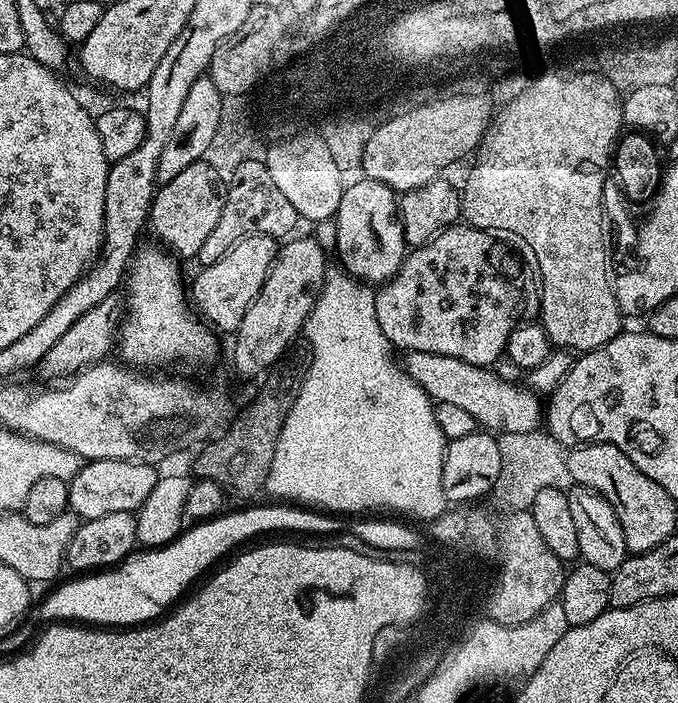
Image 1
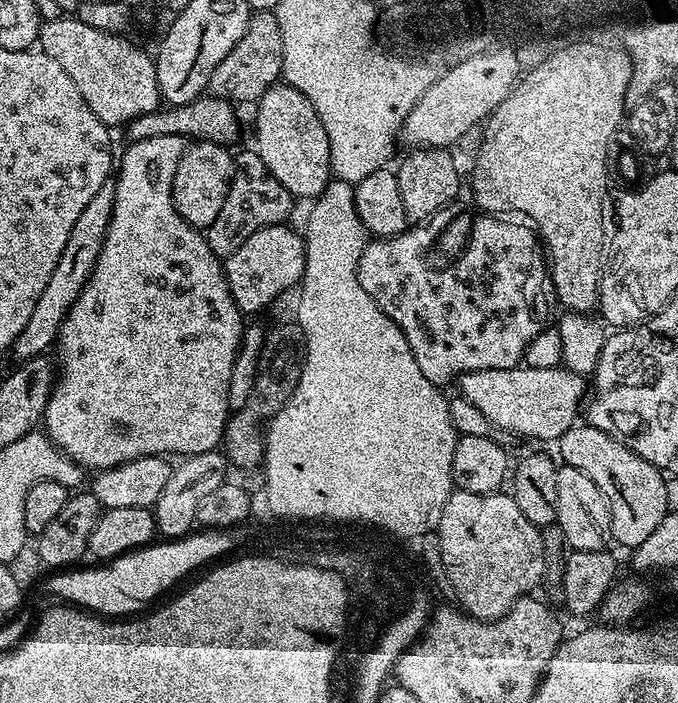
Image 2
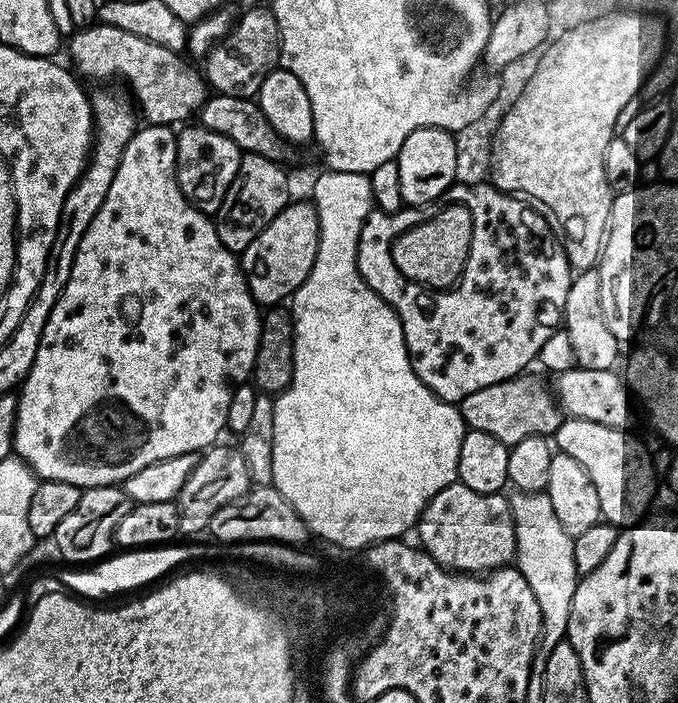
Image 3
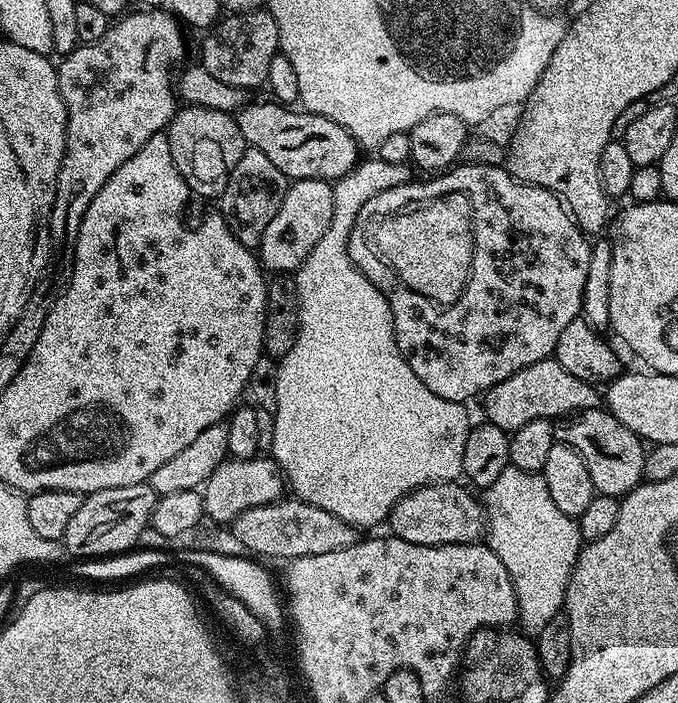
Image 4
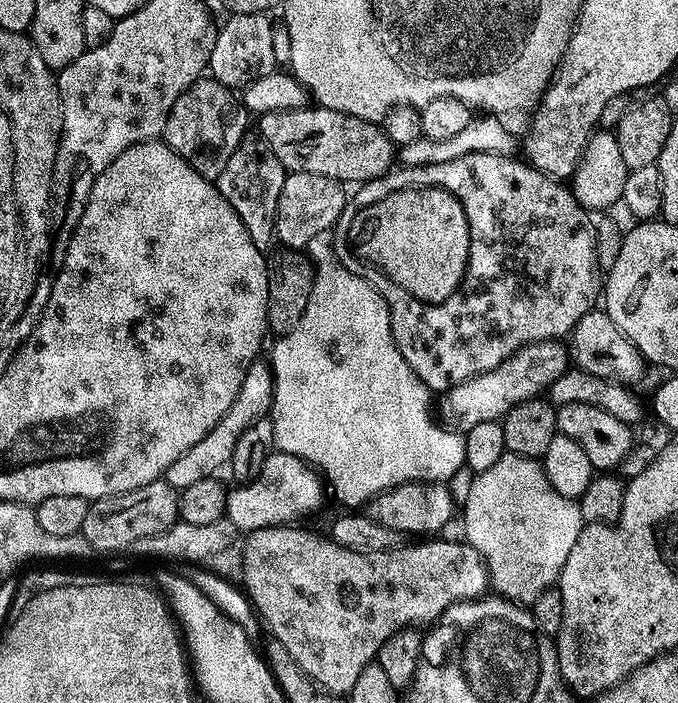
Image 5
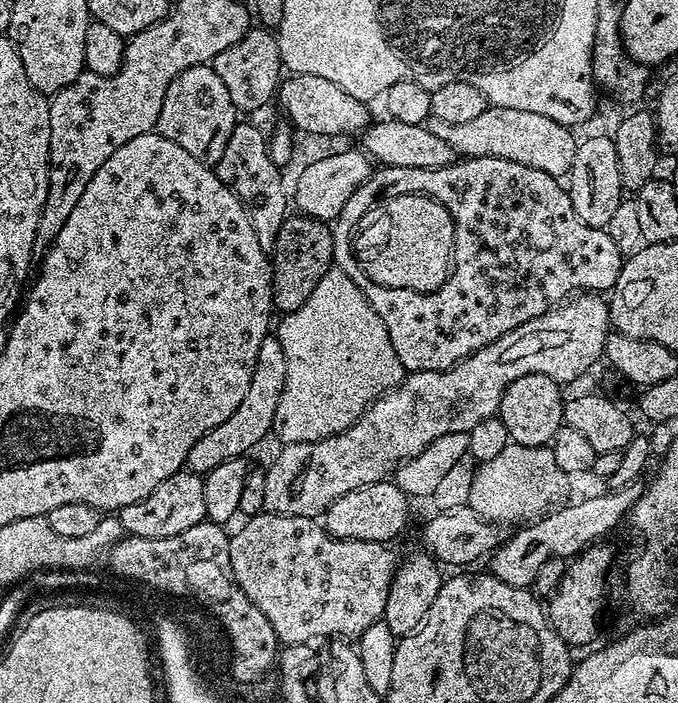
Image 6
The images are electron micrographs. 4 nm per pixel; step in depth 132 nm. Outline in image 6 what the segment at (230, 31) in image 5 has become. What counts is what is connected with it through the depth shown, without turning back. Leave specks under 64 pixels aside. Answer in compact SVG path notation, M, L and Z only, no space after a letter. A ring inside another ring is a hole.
M253 26L248 33L234 46L226 46L222 54L218 54L210 61L210 67L216 71L218 78L226 85L230 93L230 102L241 113L256 112L268 103L273 103L282 83L282 65L280 62L280 41L269 29L263 26Z

